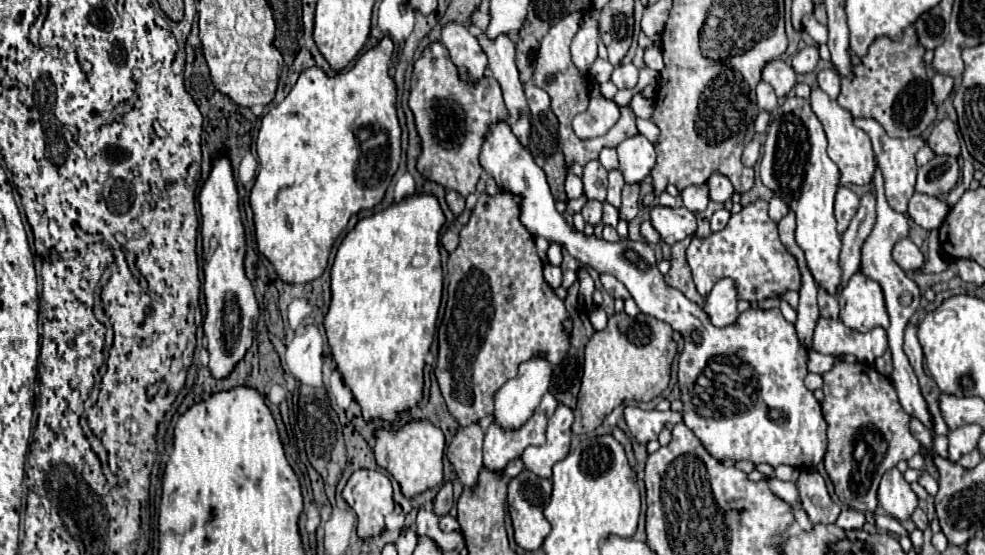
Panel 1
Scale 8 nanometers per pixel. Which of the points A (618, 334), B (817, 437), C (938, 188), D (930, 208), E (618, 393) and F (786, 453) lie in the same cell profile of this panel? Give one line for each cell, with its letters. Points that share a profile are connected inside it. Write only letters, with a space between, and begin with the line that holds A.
A E
B F
C
D

